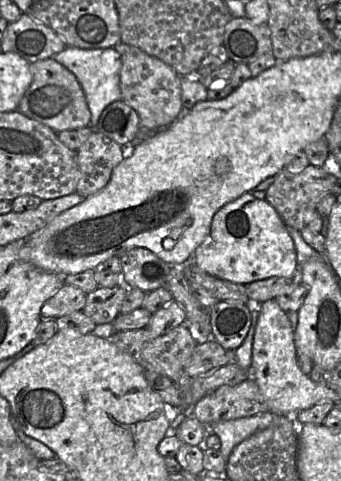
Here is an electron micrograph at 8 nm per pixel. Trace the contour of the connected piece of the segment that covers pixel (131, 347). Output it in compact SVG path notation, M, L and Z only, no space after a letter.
M187 322L181 324L164 335L150 338L147 329L128 330L116 332L110 338L121 350L127 352L144 369L154 370L169 377L177 386L180 395L187 392L187 385L190 385L191 377L186 373L185 367L192 353L197 346L197 341L193 338Z

